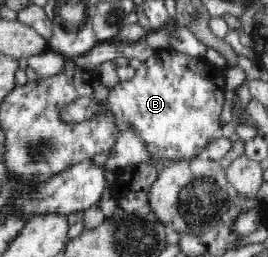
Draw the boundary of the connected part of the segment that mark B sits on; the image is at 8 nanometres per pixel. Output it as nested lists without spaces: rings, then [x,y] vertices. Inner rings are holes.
[[[168,48],[158,49],[135,71],[133,78],[120,81],[109,89],[104,104],[81,97],[66,104],[60,117],[64,123],[79,123],[110,111],[116,115],[116,136],[126,127],[134,127],[144,137],[148,160],[114,171],[110,190],[116,204],[124,210],[143,217],[151,216],[147,196],[159,172],[172,161],[196,158],[200,153],[205,155],[208,141],[220,128],[226,84],[224,75],[225,71],[208,62],[205,56],[195,58]]]

